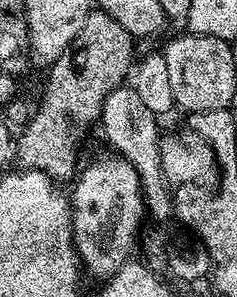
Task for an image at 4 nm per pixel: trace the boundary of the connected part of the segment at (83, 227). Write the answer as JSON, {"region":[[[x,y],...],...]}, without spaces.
{"region":[[[120,156],[103,158],[92,166],[84,165],[81,173],[74,179],[75,191],[70,191],[71,239],[75,241],[75,251],[79,254],[82,269],[88,275],[106,280],[112,278],[126,262],[132,261],[135,241],[139,238],[139,225],[145,220],[145,207],[142,184],[133,164]]]}

